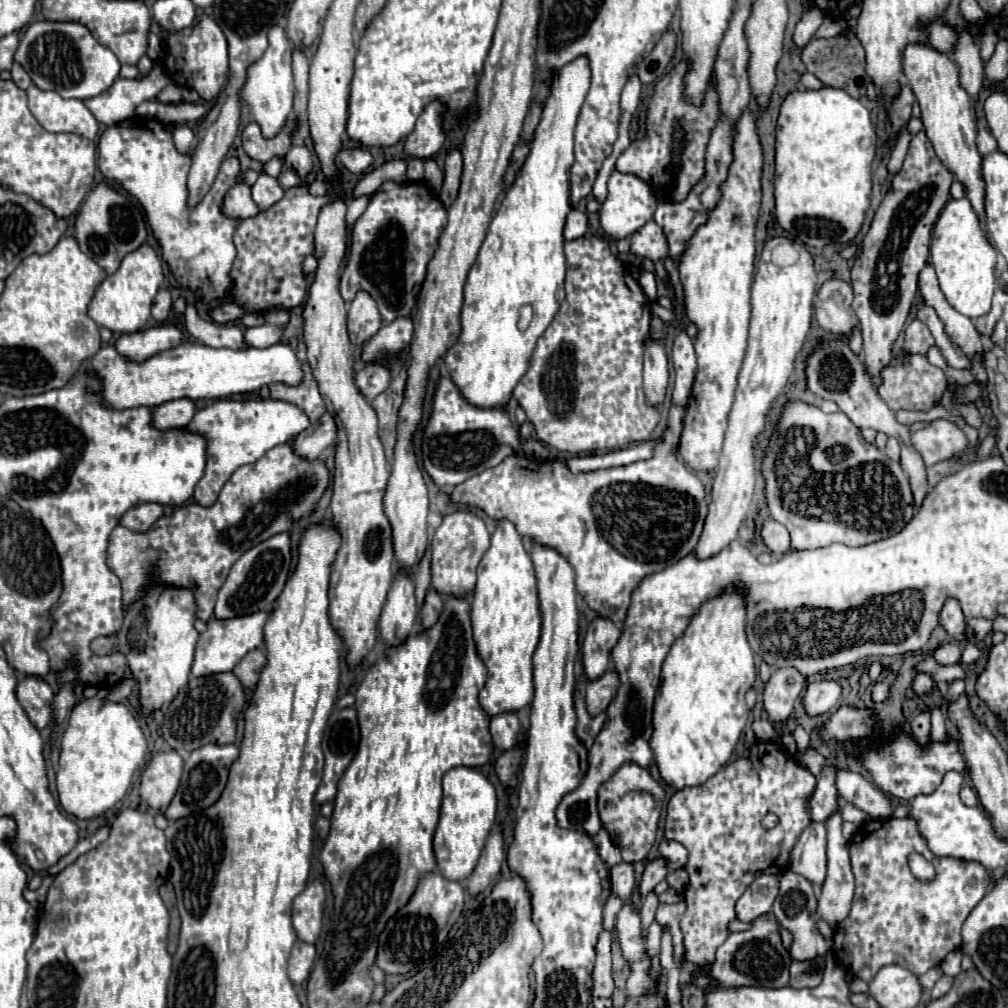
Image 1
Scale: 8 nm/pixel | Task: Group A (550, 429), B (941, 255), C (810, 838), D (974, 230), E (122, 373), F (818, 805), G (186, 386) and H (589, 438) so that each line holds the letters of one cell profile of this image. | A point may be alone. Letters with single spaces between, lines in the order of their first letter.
A H
B D
C
E G
F

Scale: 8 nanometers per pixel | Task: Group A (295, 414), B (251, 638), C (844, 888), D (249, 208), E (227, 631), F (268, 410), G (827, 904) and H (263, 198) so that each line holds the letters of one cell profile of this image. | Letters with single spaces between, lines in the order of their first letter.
A F
B E
C G
D
H

